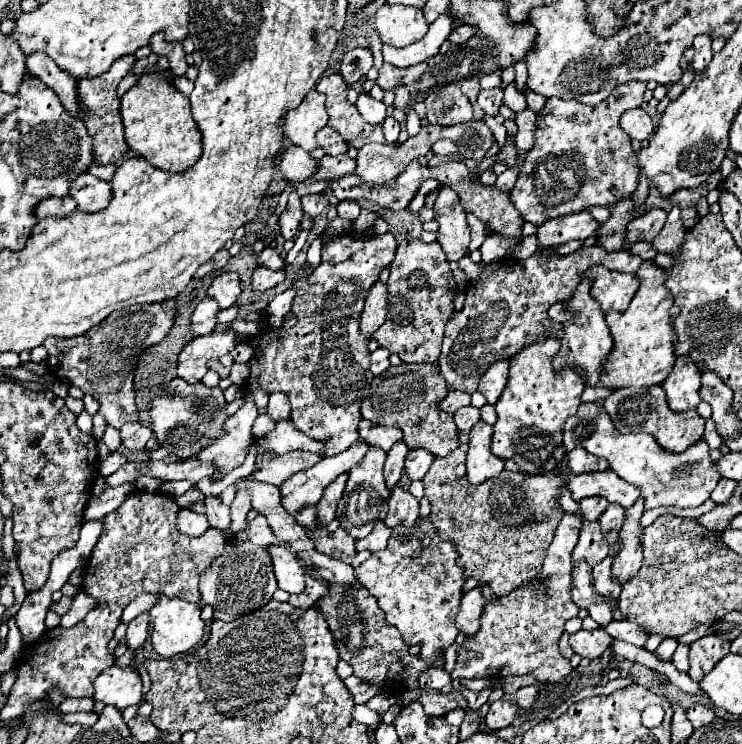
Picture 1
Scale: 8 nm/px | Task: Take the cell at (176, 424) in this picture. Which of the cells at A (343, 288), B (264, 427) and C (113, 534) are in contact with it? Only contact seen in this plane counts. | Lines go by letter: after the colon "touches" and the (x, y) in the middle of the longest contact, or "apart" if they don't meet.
A: touches (216, 437)
B: apart
C: apart

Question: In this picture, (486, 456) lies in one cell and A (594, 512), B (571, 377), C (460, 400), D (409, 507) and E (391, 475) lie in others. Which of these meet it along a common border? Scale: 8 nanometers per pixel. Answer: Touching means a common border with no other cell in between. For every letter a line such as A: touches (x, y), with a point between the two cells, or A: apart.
A: apart
B: touches (490, 447)
C: apart
D: apart
E: apart

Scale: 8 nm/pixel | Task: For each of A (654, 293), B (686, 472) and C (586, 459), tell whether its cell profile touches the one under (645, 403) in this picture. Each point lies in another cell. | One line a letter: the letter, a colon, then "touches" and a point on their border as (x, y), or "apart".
A: touches (637, 388)
B: touches (644, 432)
C: apart

